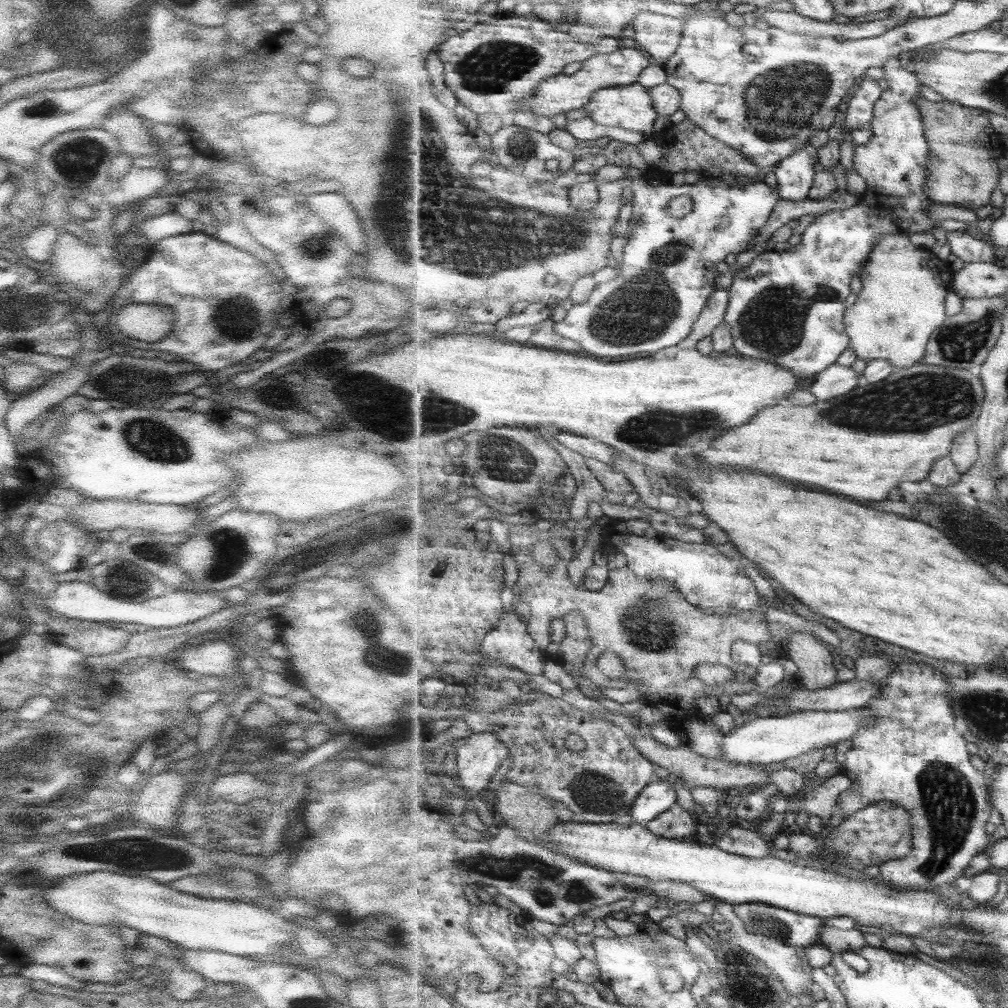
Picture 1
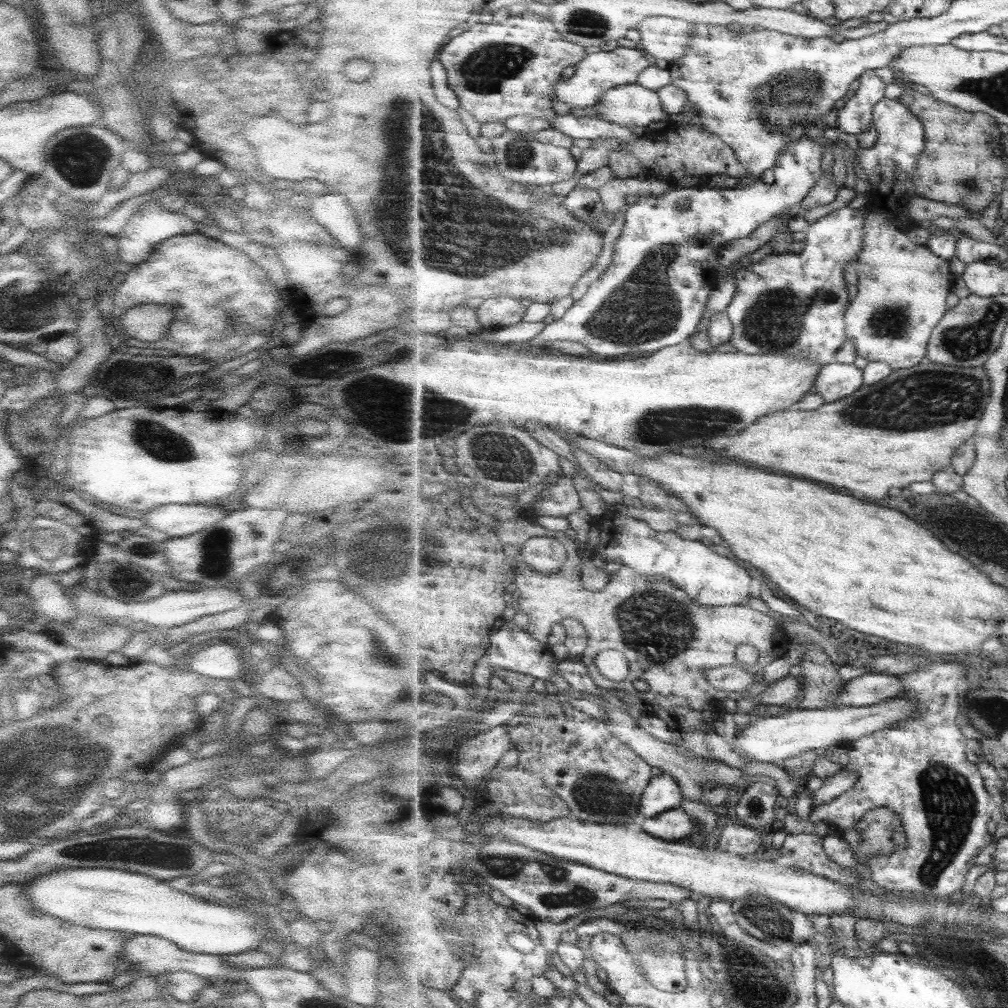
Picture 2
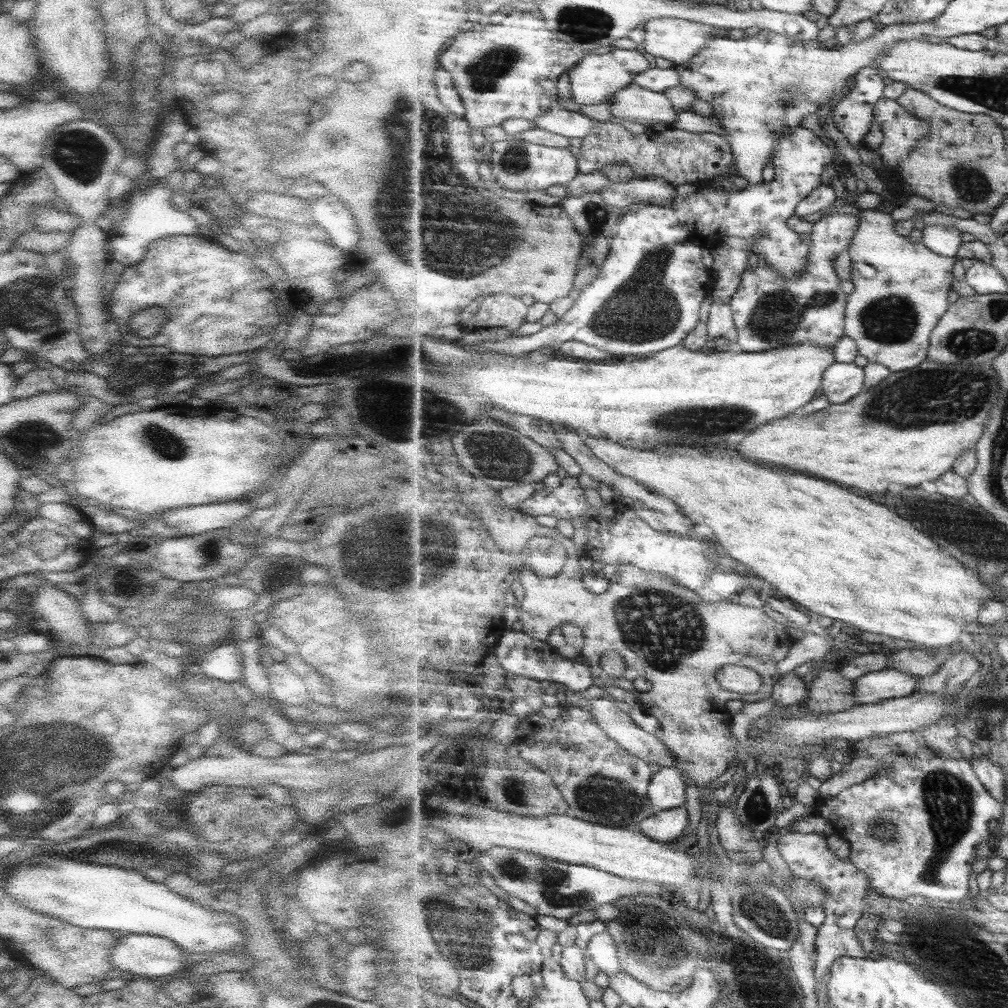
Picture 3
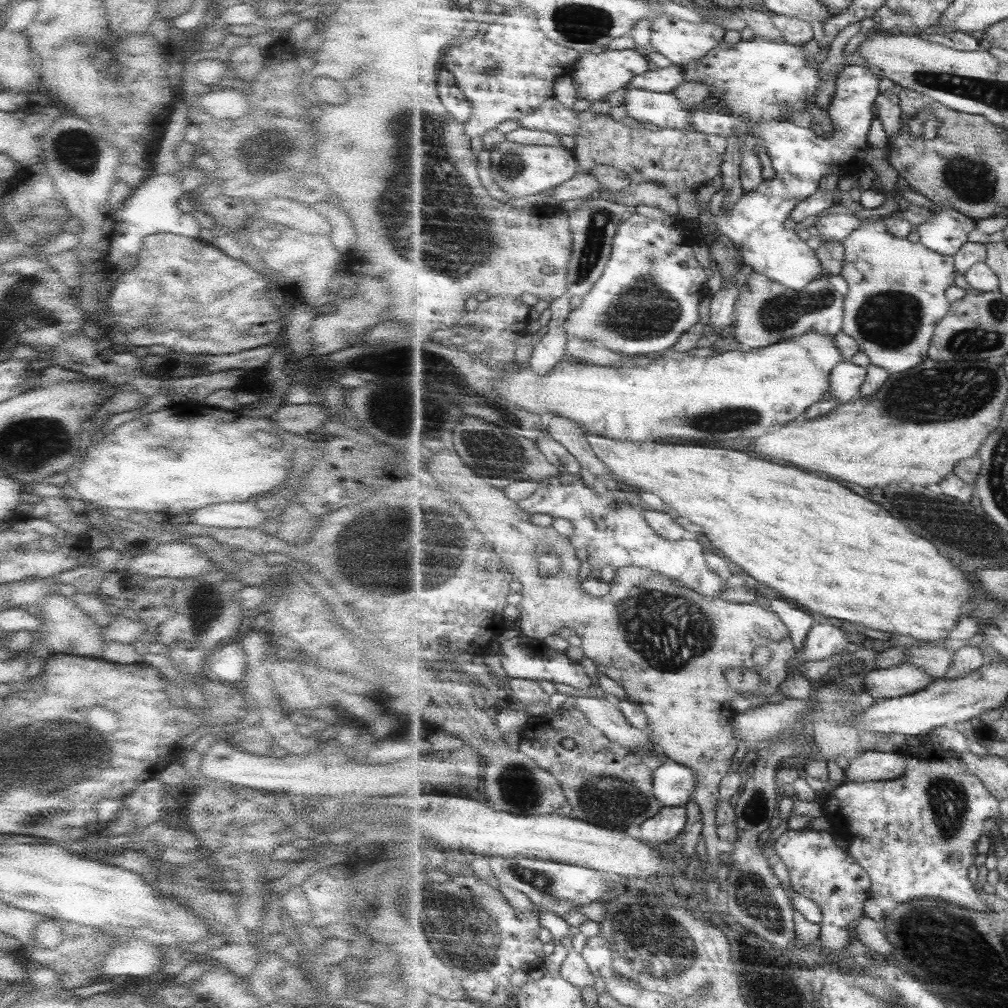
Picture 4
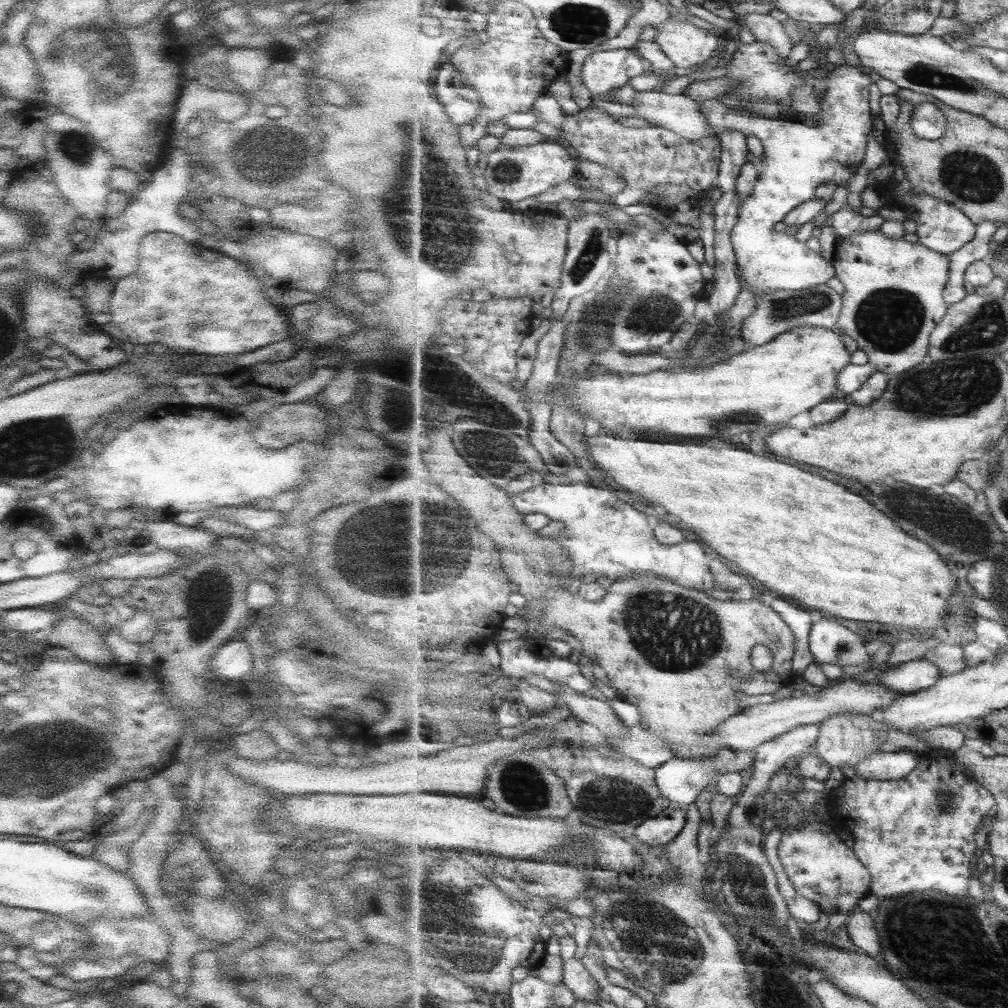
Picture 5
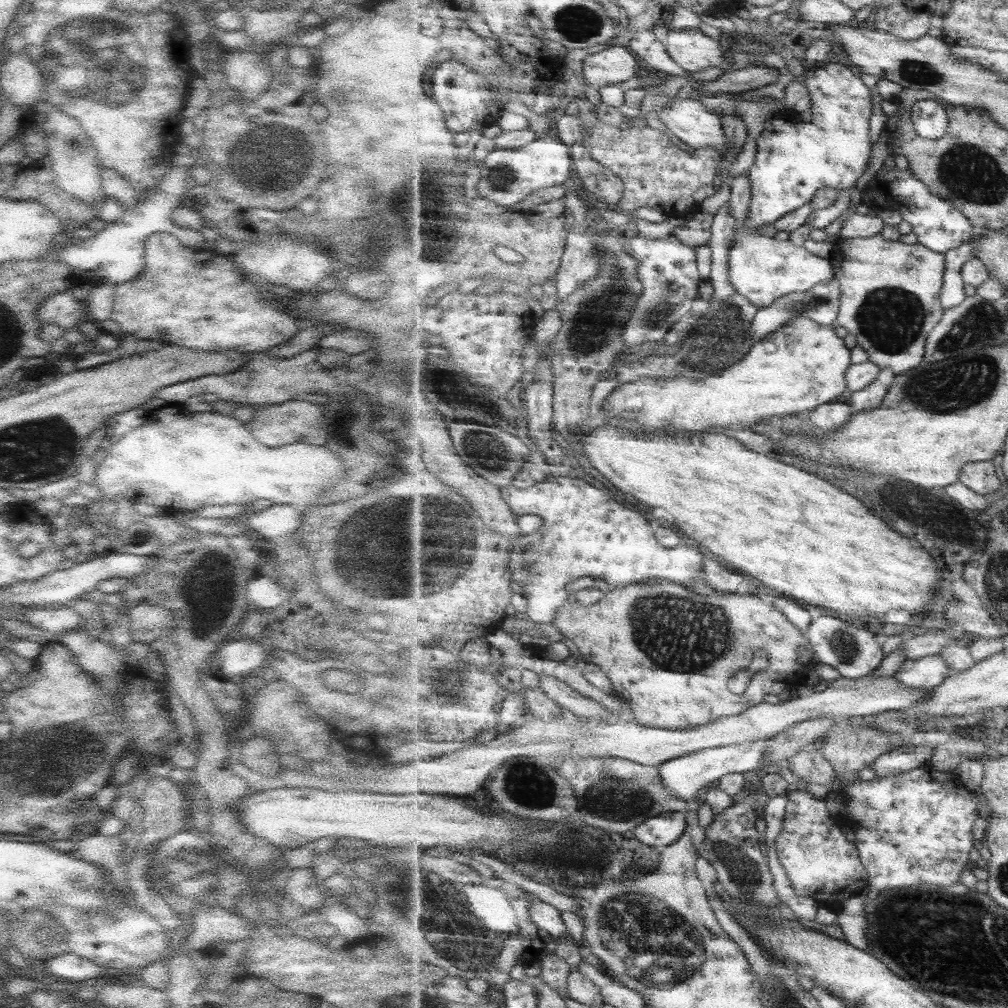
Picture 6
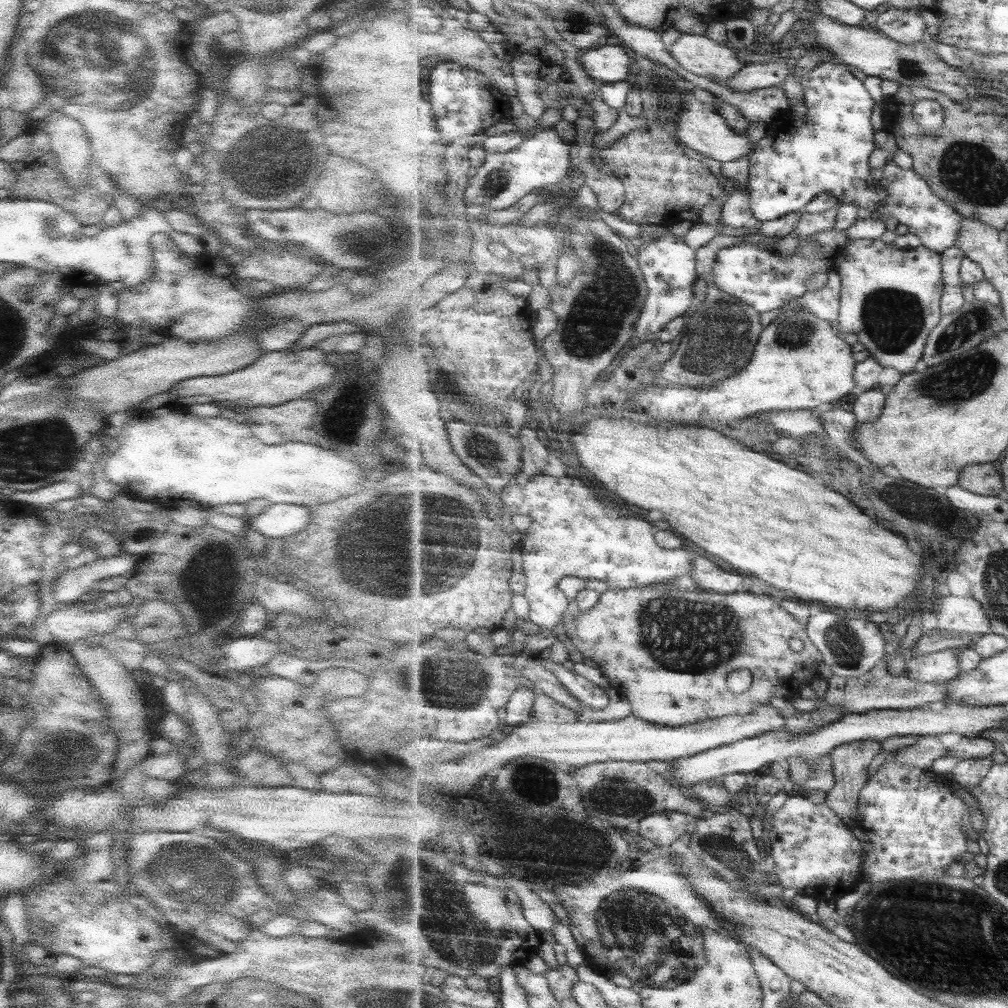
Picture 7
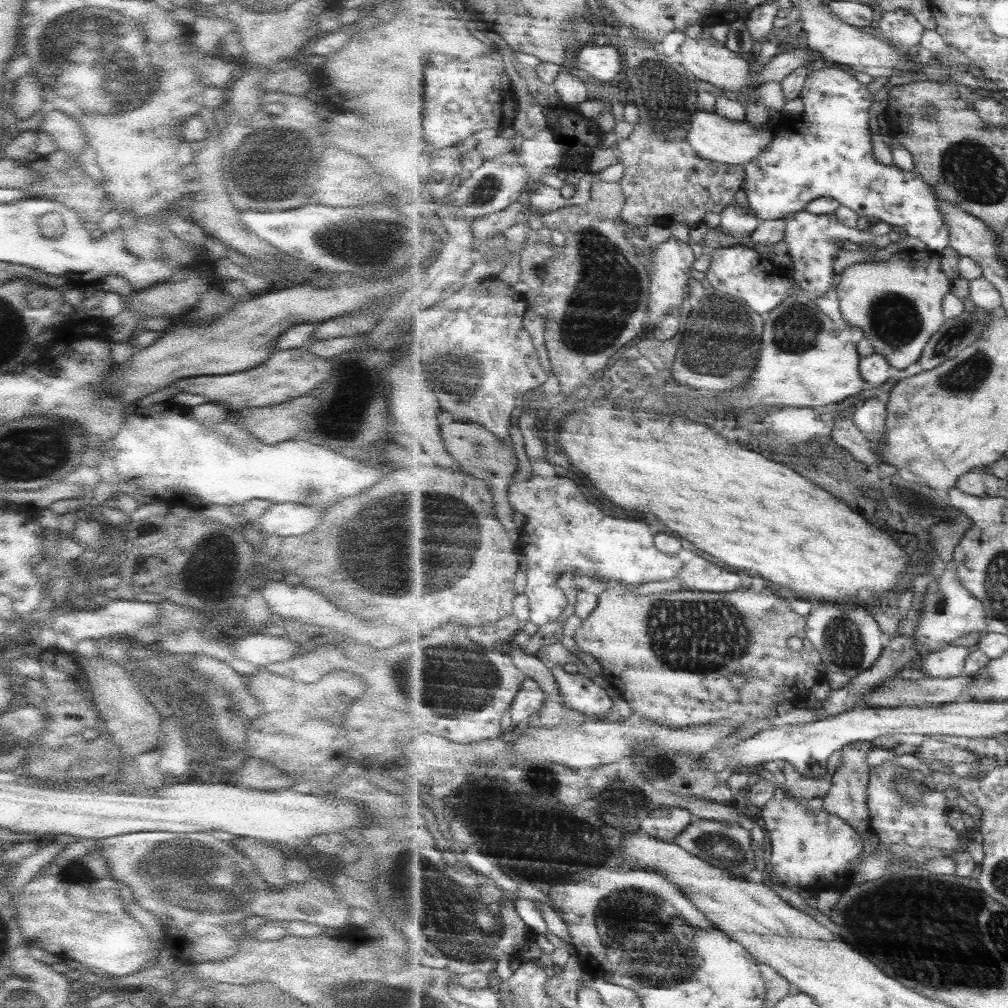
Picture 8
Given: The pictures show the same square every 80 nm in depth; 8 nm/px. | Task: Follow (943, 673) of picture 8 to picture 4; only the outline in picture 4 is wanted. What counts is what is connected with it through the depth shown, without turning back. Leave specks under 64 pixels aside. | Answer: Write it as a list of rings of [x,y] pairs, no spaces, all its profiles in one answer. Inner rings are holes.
[[[901,663],[890,669],[869,670],[865,675],[865,691],[876,700],[879,697],[907,696],[926,689],[935,680],[928,672],[911,663]]]

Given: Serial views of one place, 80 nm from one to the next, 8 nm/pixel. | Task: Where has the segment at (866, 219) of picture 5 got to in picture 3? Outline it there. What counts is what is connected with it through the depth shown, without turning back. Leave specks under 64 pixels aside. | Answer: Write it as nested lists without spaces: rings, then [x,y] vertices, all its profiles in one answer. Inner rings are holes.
[[[845,213],[831,214],[821,217],[813,224],[810,234],[811,242],[806,270],[795,280],[785,280],[773,269],[771,264],[761,261],[755,268],[747,269],[742,276],[741,290],[738,290],[729,304],[734,312],[735,330],[738,334],[737,344],[739,352],[753,353],[773,348],[787,348],[787,346],[801,346],[811,342],[813,346],[821,346],[827,350],[835,350],[837,342],[845,336],[846,306],[848,294],[839,287],[839,278],[833,269],[833,258],[840,257],[848,250],[852,238],[859,228],[859,217]]]

